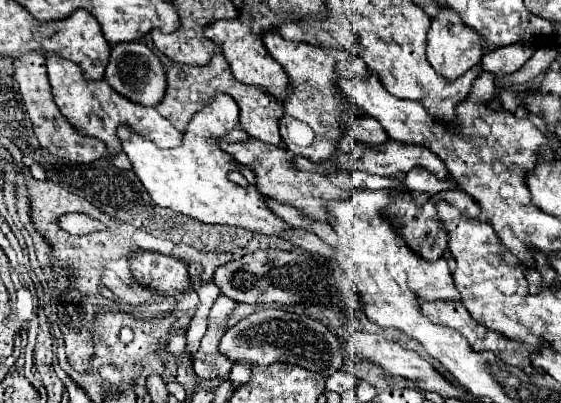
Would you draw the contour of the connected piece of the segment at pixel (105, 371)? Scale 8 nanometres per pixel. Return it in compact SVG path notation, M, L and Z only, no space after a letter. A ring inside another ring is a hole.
M102 365L96 373L98 373L98 377L100 377L102 381L106 381L106 383L112 385L112 387L118 387L118 385L122 383L122 375L120 375L120 371L114 369L114 367L110 367L110 365Z

